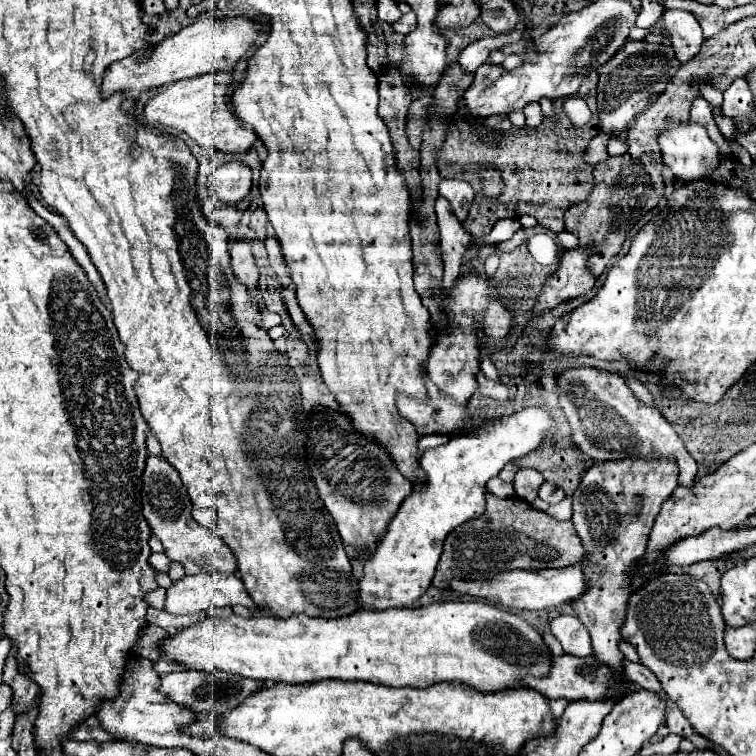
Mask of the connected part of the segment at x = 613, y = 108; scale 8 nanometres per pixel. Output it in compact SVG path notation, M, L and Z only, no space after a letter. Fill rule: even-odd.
M635 44L623 46L603 68L599 68L599 86L597 86L597 106L599 106L599 126L609 136L621 136L629 130L637 114L647 106L651 96L657 96L665 90L667 82L677 74L681 62L667 48L657 54L657 46L653 52L637 52Z

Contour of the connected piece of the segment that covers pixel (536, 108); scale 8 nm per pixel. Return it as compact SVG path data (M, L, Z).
M538 103L528 104L524 108L524 115L526 119L525 124L530 127L539 126L544 119L541 107Z

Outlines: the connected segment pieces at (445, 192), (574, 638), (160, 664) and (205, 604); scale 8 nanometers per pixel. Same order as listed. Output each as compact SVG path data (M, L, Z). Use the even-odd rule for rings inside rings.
M449 178L449 180L441 180L439 184L439 194L445 196L449 202L451 202L451 208L453 212L459 210L459 208L467 208L471 202L473 202L473 188L463 182L463 180L455 180L455 178Z
M561 614L553 620L549 620L549 626L551 626L553 636L561 642L561 646L567 654L573 654L579 658L591 656L593 648L591 648L589 632L585 630L583 622L575 614Z
M165 658L157 662L153 662L153 667L159 675L171 672L179 672L186 669L177 662L170 661Z
M203 572L197 576L185 576L183 580L173 582L173 586L167 590L167 600L165 600L165 612L171 614L197 614L197 612L207 612L211 608L223 608L223 606L235 606L241 604L245 608L259 608L251 596L247 594L241 578L233 576L223 576L219 572Z

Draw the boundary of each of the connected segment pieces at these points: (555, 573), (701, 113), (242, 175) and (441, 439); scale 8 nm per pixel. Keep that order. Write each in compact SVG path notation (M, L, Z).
M575 564L571 568L527 568L527 570L511 570L503 572L489 580L459 580L453 578L449 582L449 588L457 594L469 594L473 598L483 598L493 604L501 604L511 610L553 610L559 604L565 604L567 600L575 600L583 594L585 588L585 576L581 570L581 564Z
M697 96L697 98L693 100L693 106L691 106L691 116L689 116L689 120L691 120L691 122L695 122L695 124L703 124L703 126L707 128L709 136L711 136L711 138L717 142L719 150L721 150L721 152L723 152L727 158L731 158L731 160L737 160L735 152L729 148L729 144L725 142L723 134L719 132L719 128L717 128L717 124L715 124L715 120L713 120L713 116L711 116L709 102L707 102L705 98Z
M227 162L211 174L213 194L227 204L237 196L247 196L251 190L251 170L241 162Z
M431 434L431 436L423 436L419 440L419 454L423 454L427 448L435 448L441 444L449 442L449 434Z

